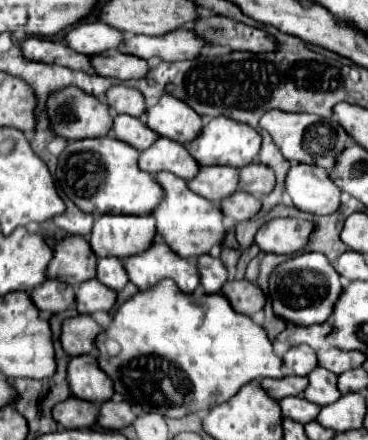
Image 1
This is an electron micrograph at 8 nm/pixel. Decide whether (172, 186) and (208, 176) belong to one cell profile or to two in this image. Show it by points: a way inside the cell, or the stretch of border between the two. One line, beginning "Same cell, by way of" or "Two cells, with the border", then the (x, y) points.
Two cells, with the border (187, 182), (187, 187), (191, 191), (213, 203), (219, 204)

